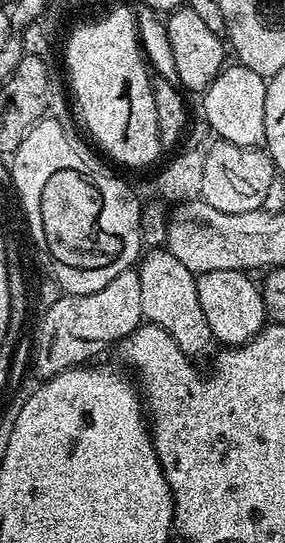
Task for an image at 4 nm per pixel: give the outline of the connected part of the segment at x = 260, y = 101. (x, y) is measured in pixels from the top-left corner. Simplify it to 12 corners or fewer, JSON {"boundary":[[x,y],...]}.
{"boundary":[[229,63],[202,93],[219,139],[260,148],[265,77]]}

